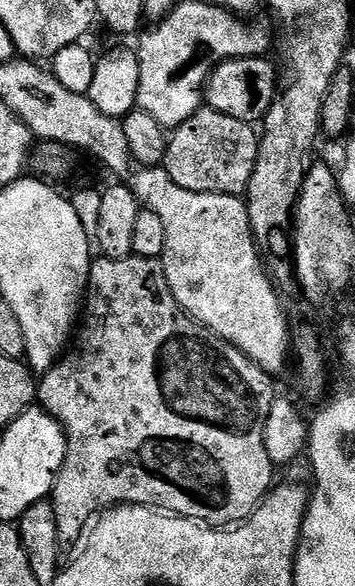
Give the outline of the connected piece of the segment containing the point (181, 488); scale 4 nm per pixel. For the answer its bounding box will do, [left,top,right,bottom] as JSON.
[37,255,275,546]

